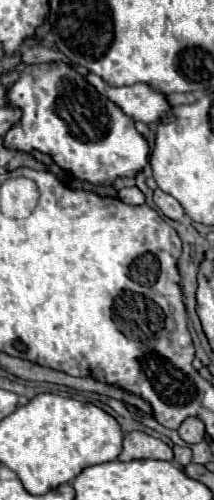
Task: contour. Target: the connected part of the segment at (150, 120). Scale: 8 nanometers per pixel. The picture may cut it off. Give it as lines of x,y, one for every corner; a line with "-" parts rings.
86,74
86,82
90,82
102,96
110,98
120,110
130,116
132,120
140,120
144,124
154,126
158,120
172,120
168,116
168,102
166,96
152,90
146,84
132,84
132,86
122,86
122,88
112,88
108,86
100,76
96,74

